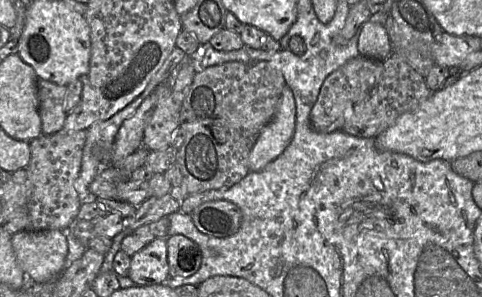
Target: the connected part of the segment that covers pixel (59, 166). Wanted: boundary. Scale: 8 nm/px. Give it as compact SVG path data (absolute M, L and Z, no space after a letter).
M80 130L67 134L64 132L57 132L51 135L42 134L40 137L29 141L31 156L25 168L29 178L27 228L23 231L66 231L71 224L77 220L77 215L82 203L79 200L74 184L80 174L86 138L87 130Z

